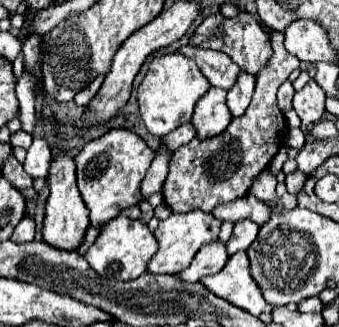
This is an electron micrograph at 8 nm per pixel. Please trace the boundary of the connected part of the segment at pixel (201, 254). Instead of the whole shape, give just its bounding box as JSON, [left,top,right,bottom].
[175,242,229,282]

